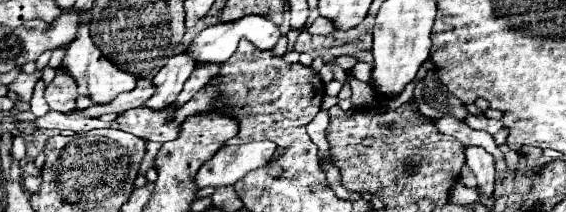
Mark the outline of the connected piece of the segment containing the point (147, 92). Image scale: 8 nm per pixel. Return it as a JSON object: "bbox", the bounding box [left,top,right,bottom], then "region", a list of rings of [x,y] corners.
{"bbox":[71,79,155,117],"region":[[[139,79],[137,87],[129,93],[121,93],[107,105],[91,105],[87,109],[73,109],[71,115],[81,115],[81,117],[99,117],[103,113],[123,113],[127,109],[143,107],[155,93],[155,85],[151,79]]]}

